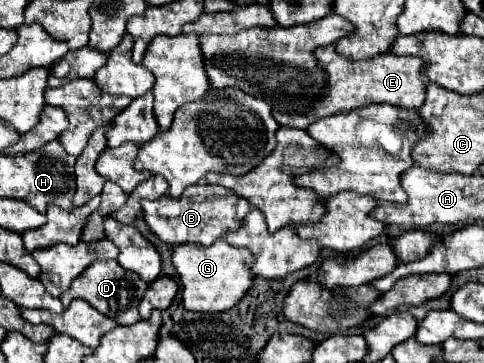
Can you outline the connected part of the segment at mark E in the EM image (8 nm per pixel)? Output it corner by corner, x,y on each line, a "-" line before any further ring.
335,45
321,47
315,51
317,61
327,73
327,91
317,103
313,103
313,111
307,115
295,117
293,127
307,129
317,119
323,119
327,115
343,113
343,111
353,111
359,107
367,107
373,103
389,103
397,107
409,107
409,109
419,109
425,103
425,61
421,57
399,57
393,53
379,55
377,59
367,59
367,61
353,61
345,59
335,51

